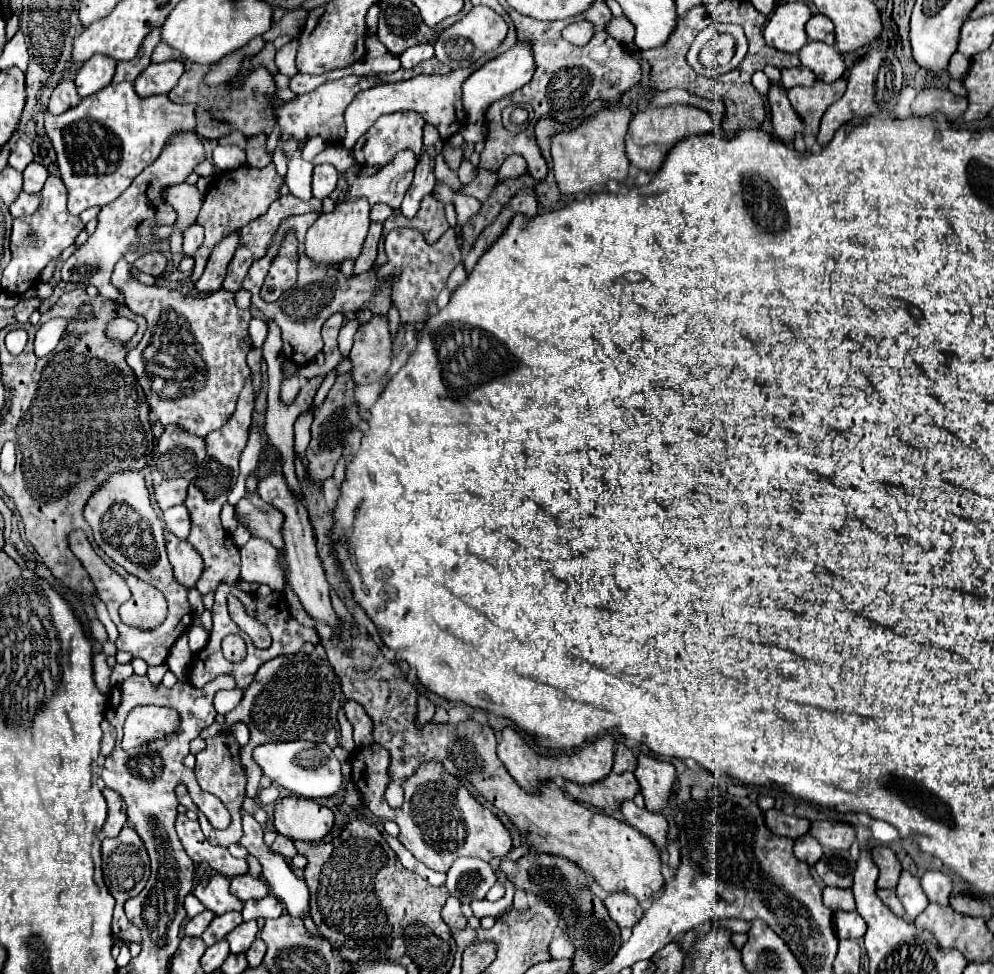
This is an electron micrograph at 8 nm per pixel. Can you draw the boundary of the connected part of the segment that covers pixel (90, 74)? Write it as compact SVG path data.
M101 55L85 61L85 65L81 65L81 69L77 71L77 77L75 77L79 95L89 97L89 95L101 91L103 87L107 87L115 75L115 65L117 65L117 61L113 61L111 57L101 57Z

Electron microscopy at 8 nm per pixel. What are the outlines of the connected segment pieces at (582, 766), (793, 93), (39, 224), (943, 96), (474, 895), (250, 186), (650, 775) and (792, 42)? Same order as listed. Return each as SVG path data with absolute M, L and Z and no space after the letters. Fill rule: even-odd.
M505 727L501 731L501 741L497 745L497 755L521 787L525 787L529 791L535 791L537 781L547 781L547 779L555 779L555 777L571 779L575 783L593 783L593 781L599 781L599 779L607 777L607 773L611 773L611 765L613 765L613 749L615 749L613 735L603 735L603 737L597 737L593 743L587 743L585 747L575 749L573 753L541 755L541 753L535 753L531 749L531 745L527 743L527 737L521 731L517 731L513 727Z
M839 79L837 83L823 83L817 81L813 87L793 87L787 91L787 97L795 109L795 113L801 117L801 121L811 127L813 135L819 129L819 121L827 107L843 97L847 89L847 81Z
M49 175L45 187L41 191L43 203L37 213L31 217L17 217L13 219L13 233L11 233L11 263L3 271L3 291L11 295L25 295L27 289L39 283L41 269L55 257L61 255L69 245L75 243L75 237L83 231L83 223L79 217L67 211L67 187L57 175Z
M925 87L917 93L915 101L911 103L911 113L915 117L931 117L933 111L945 115L949 121L961 119L961 113L967 109L967 99L955 97L949 89L939 87Z
M461 857L447 871L445 887L461 903L471 903L473 899L483 899L495 881L497 875L489 863L481 859Z
M241 165L237 169L231 169L231 171L225 171L221 173L211 189L205 193L205 203L201 207L201 213L197 217L197 223L205 229L205 241L201 245L201 249L197 251L197 257L195 257L194 270L190 279L195 284L205 271L205 266L213 251L213 247L225 239L227 235L239 231L243 225L247 225L249 221L253 221L255 217L267 213L269 205L279 199L279 189L283 185L283 179L277 175L275 171L275 165L267 165L263 169L255 169L255 167L247 167L247 165Z
M639 753L635 777L641 785L645 807L649 811L661 811L671 795L671 787L675 781L675 767L667 761L659 761L655 757Z
M805 3L779 5L763 29L765 43L777 51L797 53L807 43L805 23L809 19L811 9Z

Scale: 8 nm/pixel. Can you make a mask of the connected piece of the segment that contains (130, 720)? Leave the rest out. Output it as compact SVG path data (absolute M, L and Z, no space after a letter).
M137 707L125 721L123 749L133 749L149 741L171 735L179 727L179 713L171 707Z

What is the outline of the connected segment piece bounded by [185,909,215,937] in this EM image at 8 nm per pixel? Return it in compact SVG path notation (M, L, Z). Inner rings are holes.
M205 909L203 913L199 913L197 917L193 917L193 919L187 921L185 933L187 933L189 937L201 937L201 933L207 929L207 925L211 923L213 917L215 917L215 915L213 915L209 909Z

